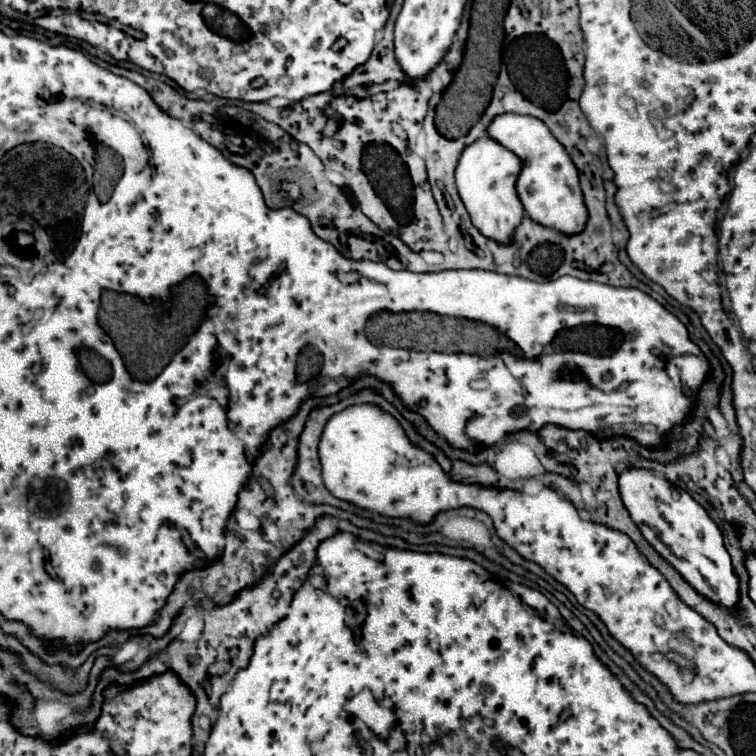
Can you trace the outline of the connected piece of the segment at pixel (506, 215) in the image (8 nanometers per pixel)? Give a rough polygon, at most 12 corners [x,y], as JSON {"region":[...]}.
{"region":[[485,136],[463,150],[457,190],[473,226],[513,242],[525,214],[519,158]]}

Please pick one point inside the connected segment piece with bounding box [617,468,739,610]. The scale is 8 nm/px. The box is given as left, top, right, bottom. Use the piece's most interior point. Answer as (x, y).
(675, 525)

